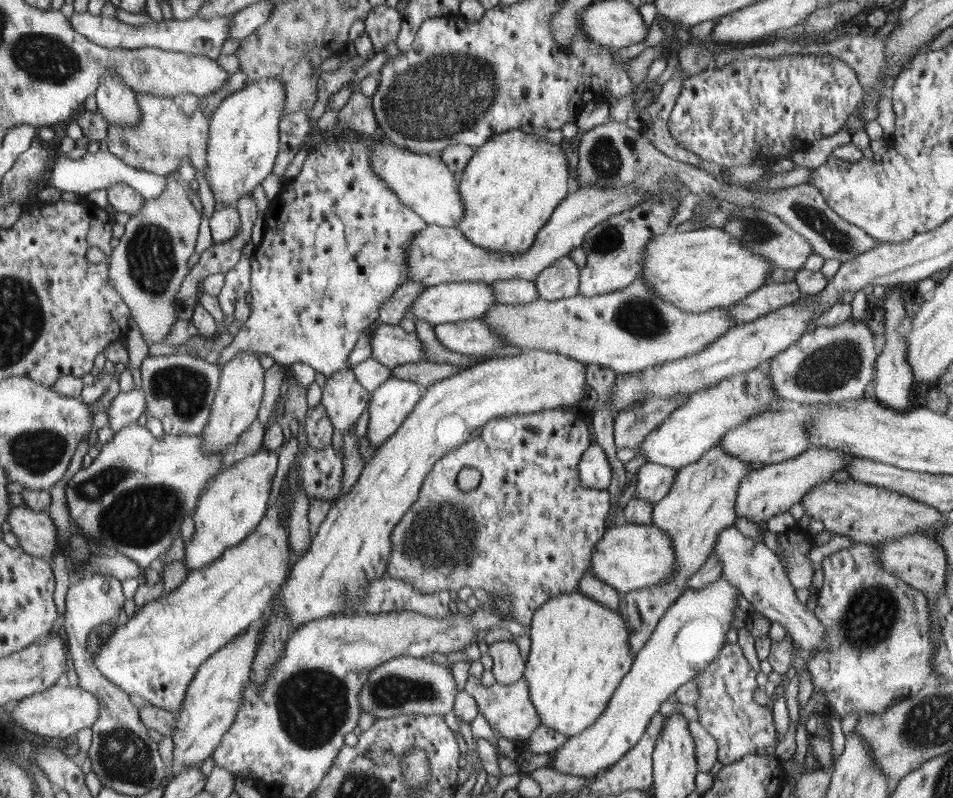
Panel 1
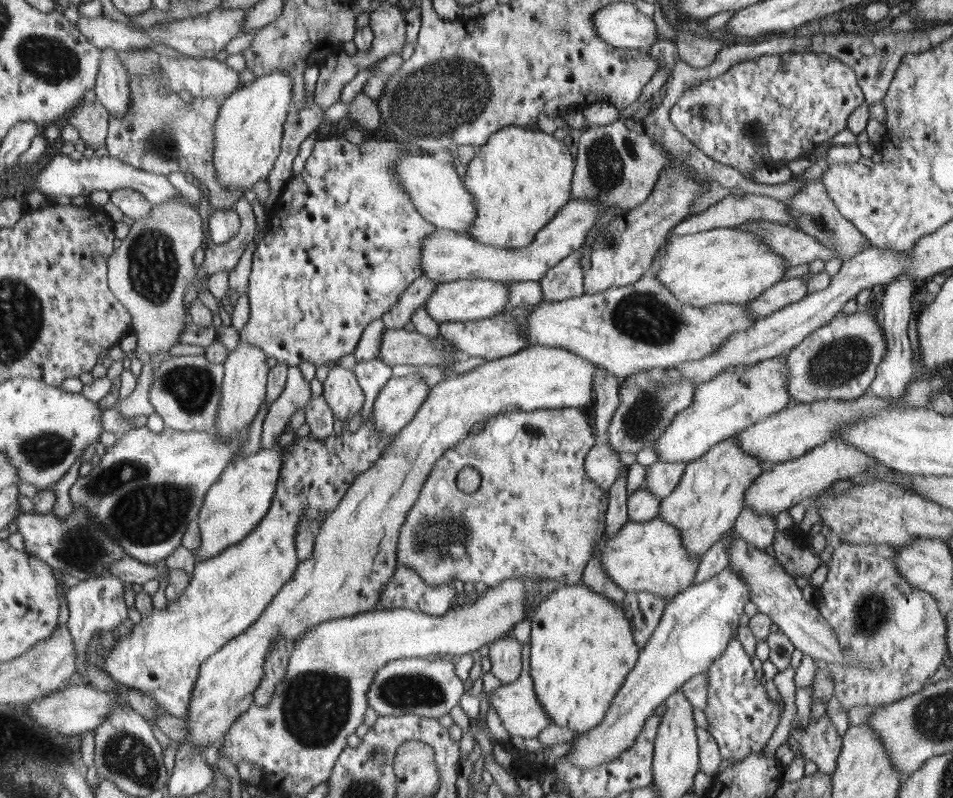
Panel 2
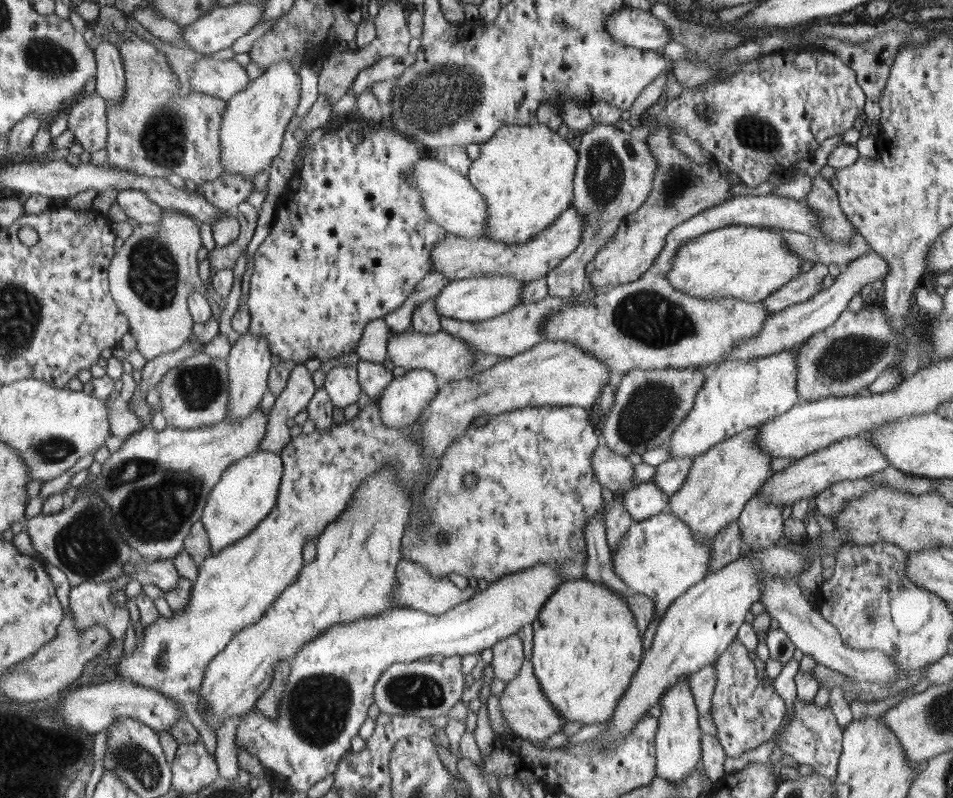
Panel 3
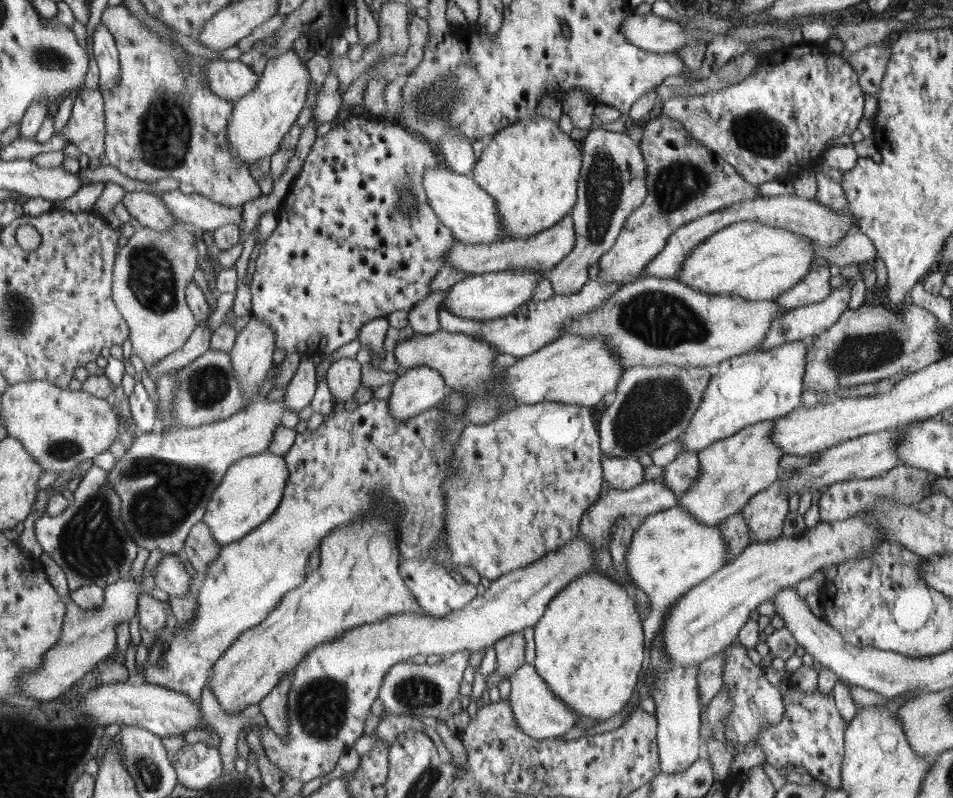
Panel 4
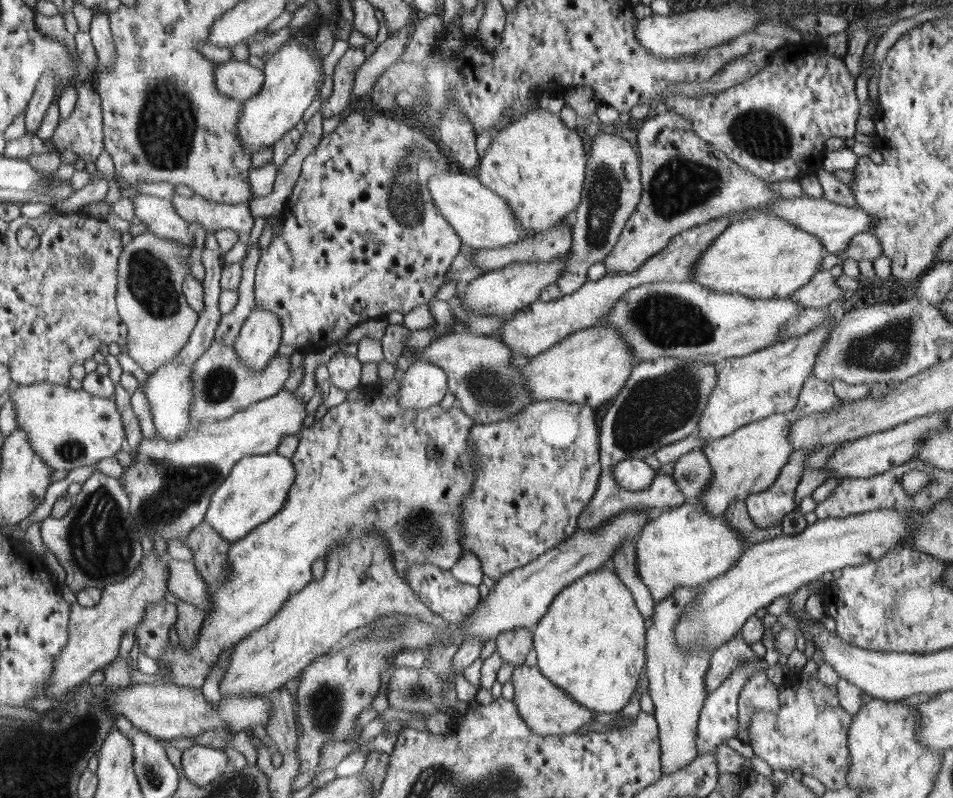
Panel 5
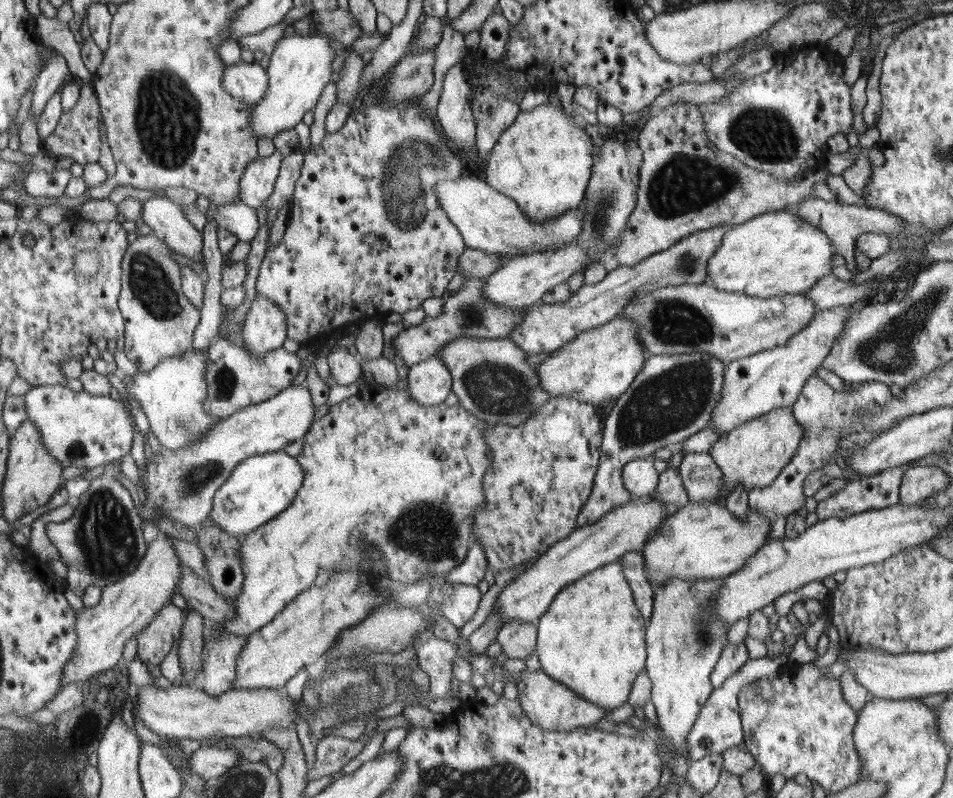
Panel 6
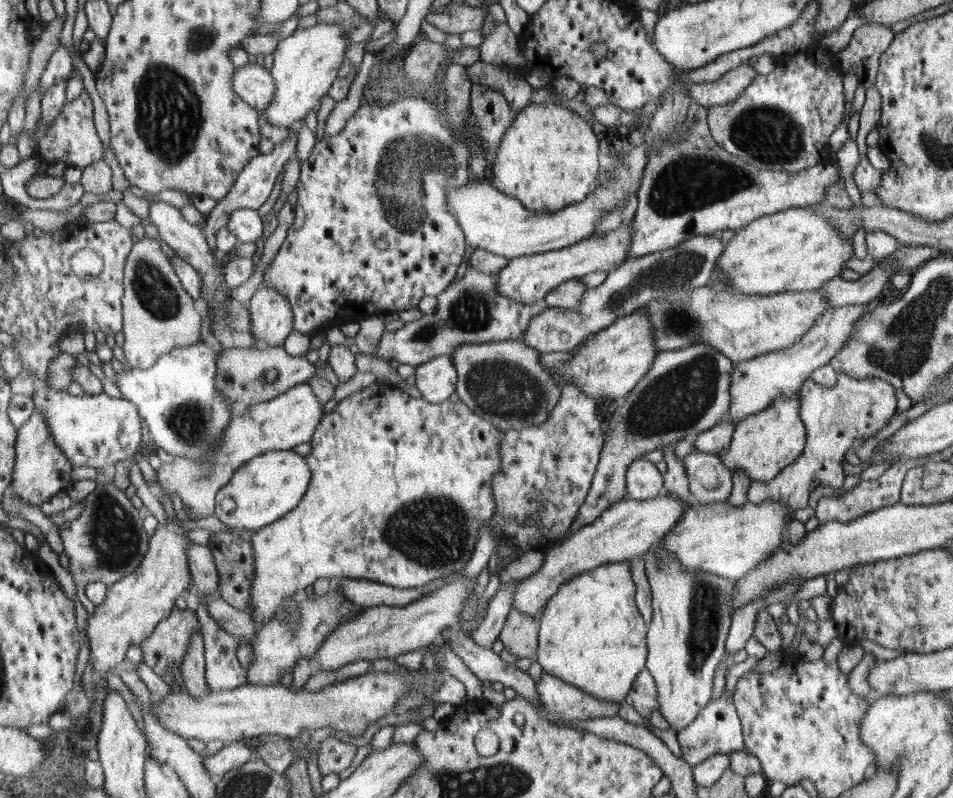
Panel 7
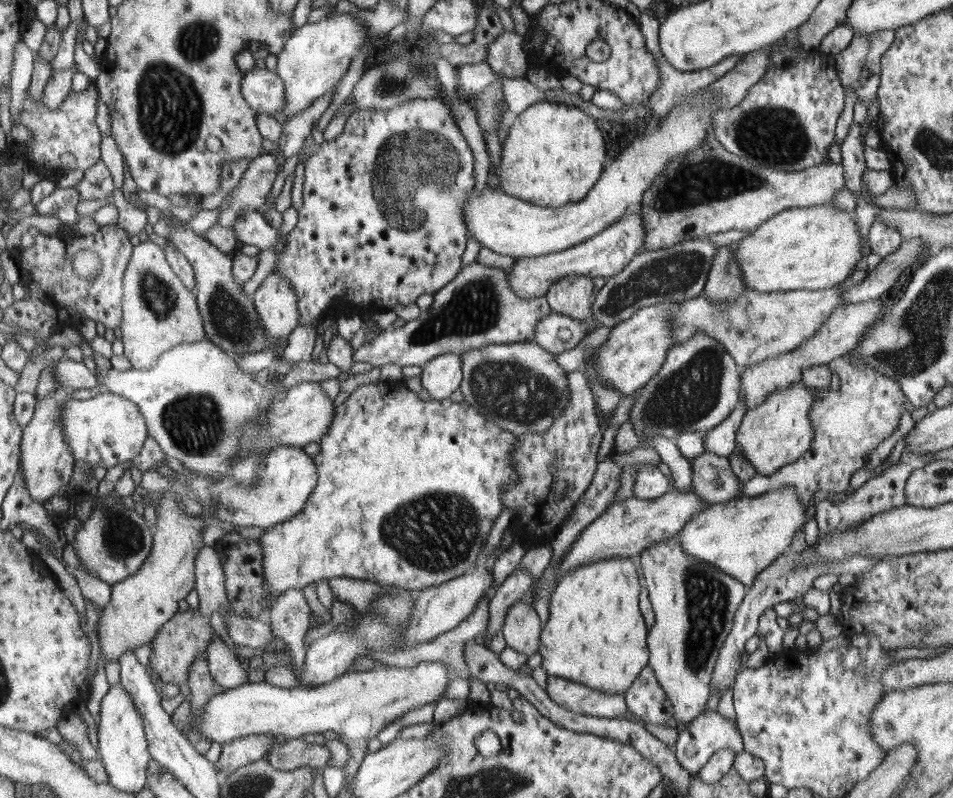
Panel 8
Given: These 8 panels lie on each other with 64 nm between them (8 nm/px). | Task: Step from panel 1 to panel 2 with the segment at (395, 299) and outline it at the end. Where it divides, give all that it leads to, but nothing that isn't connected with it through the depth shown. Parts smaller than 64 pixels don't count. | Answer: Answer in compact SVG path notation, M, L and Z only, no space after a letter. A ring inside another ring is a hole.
M420 276L398 297L398 303L382 315L386 329L404 329L419 307L423 307L430 295L436 291L438 282Z

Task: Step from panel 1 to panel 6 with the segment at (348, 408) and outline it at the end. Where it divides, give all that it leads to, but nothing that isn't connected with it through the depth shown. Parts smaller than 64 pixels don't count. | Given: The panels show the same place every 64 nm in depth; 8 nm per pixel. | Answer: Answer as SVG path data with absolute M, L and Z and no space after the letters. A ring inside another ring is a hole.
M338 348L332 350L327 355L327 363L335 384L340 386L350 386L361 382L362 370L358 356L352 355L348 348Z

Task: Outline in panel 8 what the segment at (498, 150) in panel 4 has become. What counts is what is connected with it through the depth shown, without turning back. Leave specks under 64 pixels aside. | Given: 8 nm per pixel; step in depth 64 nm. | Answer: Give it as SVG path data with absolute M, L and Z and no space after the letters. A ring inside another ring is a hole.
M542 100L523 110L504 135L499 164L502 192L543 207L563 207L586 198L601 178L606 146L594 118L567 103Z

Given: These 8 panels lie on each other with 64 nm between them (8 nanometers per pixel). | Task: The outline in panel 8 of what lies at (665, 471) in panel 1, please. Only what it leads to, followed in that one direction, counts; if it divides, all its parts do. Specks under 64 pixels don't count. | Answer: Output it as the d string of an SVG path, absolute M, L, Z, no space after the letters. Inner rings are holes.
M836 357L827 365L831 372L838 374L841 385L836 391L812 388L815 394L814 403L808 418L813 424L815 437L810 450L797 461L782 466L772 474L756 473L745 483L741 483L731 470L729 457L705 451L701 456L690 458L693 470L691 486L706 502L724 503L741 494L744 497L755 497L790 485L797 488L801 503L808 506L817 490L829 493L847 490L852 474L862 468L865 460L870 459L872 450L892 436L894 430L900 426L900 419L905 412L904 402L907 399L896 381L866 366L860 357L853 361L850 357Z

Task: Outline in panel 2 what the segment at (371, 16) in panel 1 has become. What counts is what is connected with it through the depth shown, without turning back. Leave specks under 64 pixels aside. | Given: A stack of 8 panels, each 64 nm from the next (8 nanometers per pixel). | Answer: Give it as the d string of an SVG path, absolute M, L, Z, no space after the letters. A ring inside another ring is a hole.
M385 2L379 15L370 19L369 25L374 31L374 38L370 48L367 51L359 51L355 55L348 55L345 52L330 55L325 66L320 67L320 75L317 79L315 89L315 102L325 111L329 106L340 101L342 89L350 82L359 72L366 71L370 65L374 65L376 61L386 58L389 54L398 54L405 52L406 48L406 19L399 12L396 6L391 6Z

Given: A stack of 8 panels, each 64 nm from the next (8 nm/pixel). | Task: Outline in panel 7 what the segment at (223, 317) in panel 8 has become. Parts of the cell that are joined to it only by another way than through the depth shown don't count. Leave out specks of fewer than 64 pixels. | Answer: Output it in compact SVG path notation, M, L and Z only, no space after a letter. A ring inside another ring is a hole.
M151 201L151 205L149 206L149 216L147 218L150 220L150 224L154 224L157 226L158 230L158 239L166 242L174 252L179 257L182 257L187 264L194 267L198 272L198 275L202 278L202 300L206 303L206 308L210 309L208 315L210 315L209 319L212 324L212 335L218 339L218 342L224 349L257 349L259 347L256 346L256 340L254 340L254 336L252 336L252 332L250 332L250 311L248 310L248 304L240 304L240 302L236 302L236 300L232 300L230 296L228 296L227 292L224 291L222 285L224 285L224 269L223 266L225 264L220 264L220 262L216 262L217 256L215 252L211 249L211 246L207 243L207 238L205 237L205 233L198 227L198 225L194 225L188 223L182 217L182 213L180 209L166 203L164 201Z

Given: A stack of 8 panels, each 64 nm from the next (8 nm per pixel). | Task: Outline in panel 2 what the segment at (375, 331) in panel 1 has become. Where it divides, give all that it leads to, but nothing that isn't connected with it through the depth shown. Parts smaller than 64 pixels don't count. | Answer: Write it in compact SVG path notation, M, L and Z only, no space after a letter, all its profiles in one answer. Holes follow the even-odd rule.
M386 329L382 333L382 343L380 343L380 360L389 367L402 364L405 366L433 366L439 371L440 376L447 378L452 375L452 363L454 363L454 344L450 344L446 338L426 338L418 332L406 332L404 329Z

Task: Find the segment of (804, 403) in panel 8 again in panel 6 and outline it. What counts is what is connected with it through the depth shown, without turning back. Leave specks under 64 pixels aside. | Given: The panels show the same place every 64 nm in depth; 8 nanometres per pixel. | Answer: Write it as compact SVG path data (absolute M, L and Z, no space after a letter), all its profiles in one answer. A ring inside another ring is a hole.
M784 406L764 414L760 418L739 424L713 444L711 451L713 461L723 472L723 490L714 503L726 502L727 496L736 485L747 488L770 486L770 483L781 473L781 470L797 453L803 439L802 425L794 418L791 406Z

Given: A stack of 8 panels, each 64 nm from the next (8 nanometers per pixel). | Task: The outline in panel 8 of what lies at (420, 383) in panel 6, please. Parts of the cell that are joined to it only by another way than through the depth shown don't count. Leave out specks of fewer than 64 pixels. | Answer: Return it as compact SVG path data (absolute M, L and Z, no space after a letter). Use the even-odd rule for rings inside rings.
M446 353L424 364L422 371L422 386L428 390L430 399L444 400L449 398L452 392L456 392L463 380L463 358L459 354Z

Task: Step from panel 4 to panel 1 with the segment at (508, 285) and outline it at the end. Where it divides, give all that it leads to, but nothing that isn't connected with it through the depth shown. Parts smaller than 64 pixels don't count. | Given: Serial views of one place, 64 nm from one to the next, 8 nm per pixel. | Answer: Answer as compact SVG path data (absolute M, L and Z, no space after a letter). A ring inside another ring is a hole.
M454 282L426 288L410 305L408 313L412 313L415 320L425 320L436 328L445 323L482 319L494 304L498 303L494 298L492 285L484 282Z

